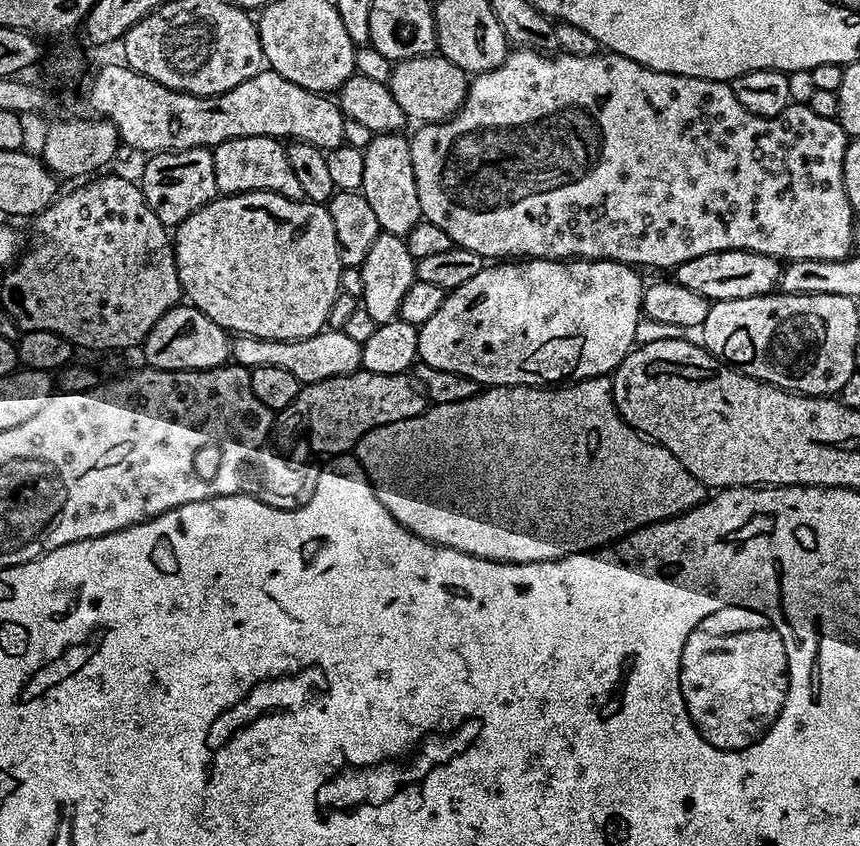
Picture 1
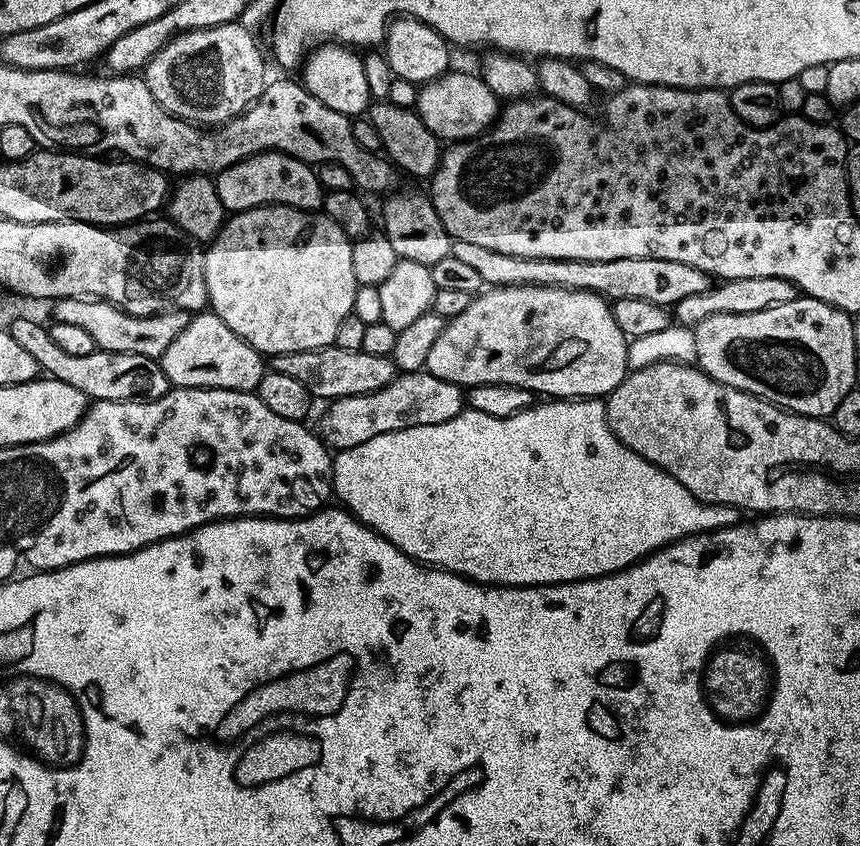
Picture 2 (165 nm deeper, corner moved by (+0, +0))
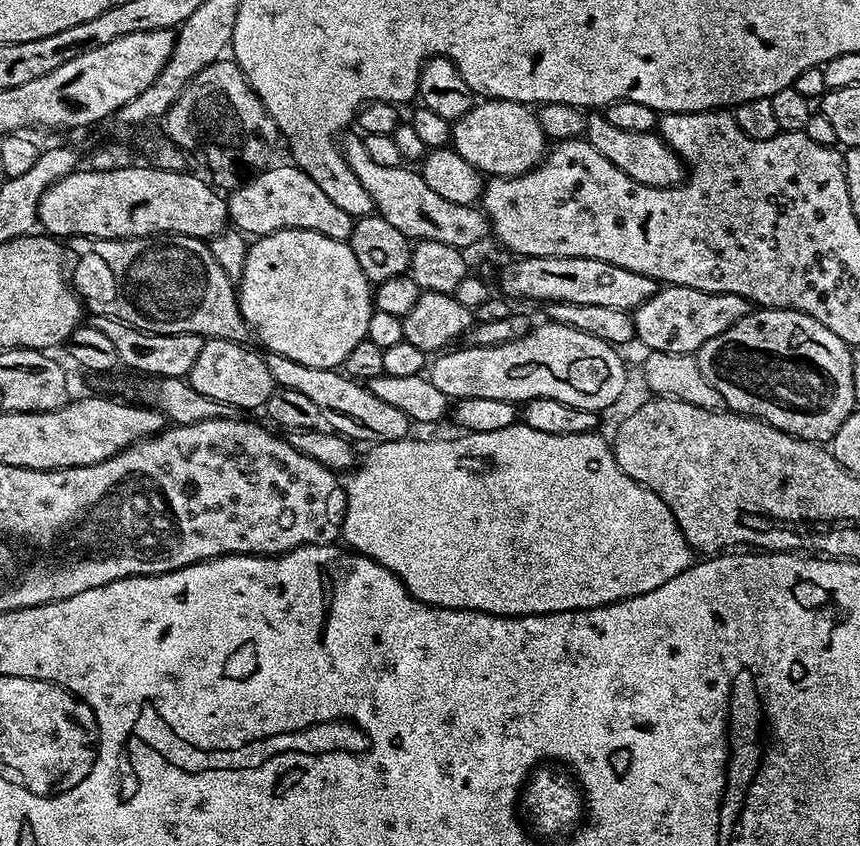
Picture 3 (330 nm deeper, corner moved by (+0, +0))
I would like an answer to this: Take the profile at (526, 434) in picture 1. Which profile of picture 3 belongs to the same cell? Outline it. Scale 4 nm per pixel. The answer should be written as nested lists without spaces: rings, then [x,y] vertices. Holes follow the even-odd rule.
[[[517,422],[506,426],[502,430],[469,432],[459,435],[454,437],[453,440],[412,440],[413,438],[405,438],[402,440],[391,440],[385,444],[376,444],[373,447],[373,452],[365,458],[364,465],[349,480],[346,480],[346,503],[342,525],[343,543],[351,551],[361,556],[369,556],[371,560],[376,560],[382,566],[386,566],[386,570],[394,573],[404,583],[406,590],[414,598],[418,598],[427,604],[432,604],[435,608],[468,608],[472,612],[489,612],[495,616],[537,616],[538,614],[550,614],[551,612],[573,612],[583,608],[606,606],[619,600],[634,598],[638,594],[650,594],[650,590],[658,590],[658,586],[662,586],[662,582],[670,582],[670,578],[682,574],[682,570],[686,570],[694,563],[694,550],[686,542],[686,538],[682,534],[674,514],[666,506],[666,502],[662,502],[662,498],[658,498],[658,494],[654,494],[649,488],[643,488],[641,484],[634,482],[634,478],[630,478],[621,470],[612,453],[611,443],[607,439],[603,440],[602,437],[596,436],[600,434],[597,434],[595,431],[583,432],[582,434],[546,434],[542,430],[534,430],[530,426],[526,426],[523,422]]]

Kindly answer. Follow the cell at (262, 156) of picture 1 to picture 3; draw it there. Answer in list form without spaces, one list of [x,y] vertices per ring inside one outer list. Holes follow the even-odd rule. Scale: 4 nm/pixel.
[[[269,166],[257,171],[256,177],[249,184],[241,183],[231,193],[233,196],[227,197],[226,203],[231,223],[241,233],[253,232],[251,235],[256,238],[268,236],[272,232],[280,232],[283,228],[301,228],[326,234],[326,238],[347,241],[352,234],[354,217],[346,214],[342,206],[334,206],[334,202],[330,202],[330,198],[322,194],[319,186],[301,168],[276,167]]]

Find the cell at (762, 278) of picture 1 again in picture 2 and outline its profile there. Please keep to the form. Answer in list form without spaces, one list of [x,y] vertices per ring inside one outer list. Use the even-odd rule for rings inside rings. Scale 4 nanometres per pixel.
[[[453,240],[451,255],[458,258],[464,264],[469,265],[480,277],[484,280],[485,285],[494,288],[509,288],[510,286],[526,286],[532,284],[534,287],[546,288],[565,288],[571,292],[593,292],[598,296],[604,297],[605,300],[611,302],[613,300],[621,300],[622,298],[640,298],[642,302],[654,302],[655,304],[662,304],[665,306],[675,306],[678,302],[682,302],[682,298],[691,298],[694,294],[702,294],[709,288],[713,287],[713,277],[707,276],[705,272],[694,270],[692,266],[685,266],[682,262],[666,262],[658,258],[618,258],[614,262],[578,262],[577,260],[534,260],[532,258],[514,258],[508,254],[498,254],[496,250],[486,250],[486,246],[478,246],[471,242],[462,242],[461,240]]]

